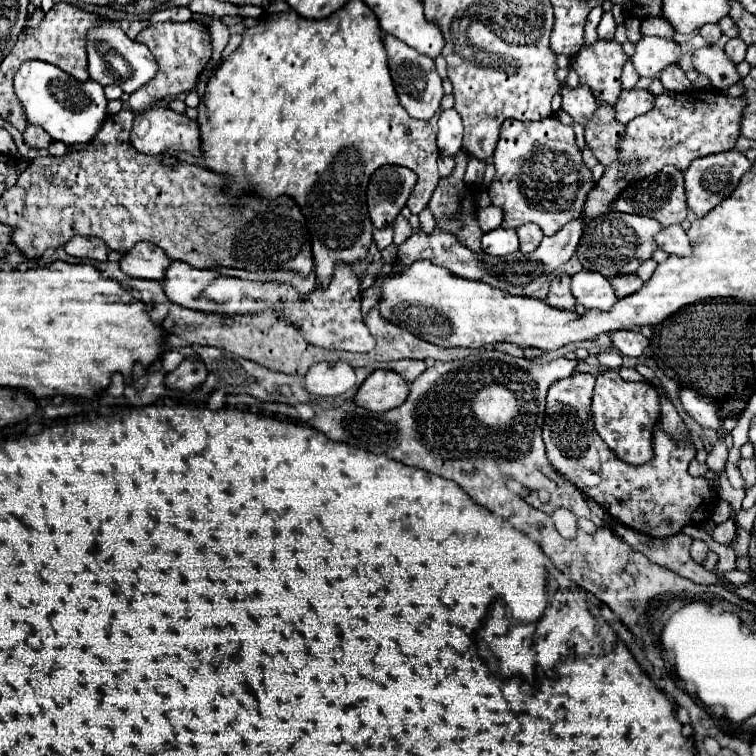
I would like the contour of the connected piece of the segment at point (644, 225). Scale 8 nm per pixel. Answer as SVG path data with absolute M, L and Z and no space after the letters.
M606 211L600 217L592 219L578 243L576 255L584 269L596 271L608 279L616 275L636 273L636 269L654 255L658 245L654 245L654 235L662 229L660 221L642 215L628 215L620 211Z

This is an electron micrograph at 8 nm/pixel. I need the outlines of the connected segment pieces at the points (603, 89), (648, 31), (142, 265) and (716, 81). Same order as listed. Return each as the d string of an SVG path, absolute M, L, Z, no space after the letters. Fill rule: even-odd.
M598 39L594 45L584 47L570 65L578 73L580 85L590 87L600 103L614 107L622 91L620 73L626 61L628 55L620 43Z
M653 15L650 19L641 21L640 30L646 36L666 37L666 39L674 37L674 27L666 19L654 17Z
M150 243L134 245L134 249L130 249L120 261L120 269L126 275L150 281L162 281L162 275L166 275L168 265L170 259L166 257L166 253Z
M716 45L700 47L692 53L692 65L698 73L712 81L714 89L724 89L740 81L736 65L726 57L726 53Z

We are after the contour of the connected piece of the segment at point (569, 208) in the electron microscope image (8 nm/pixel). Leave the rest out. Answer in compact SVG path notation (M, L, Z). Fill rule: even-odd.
M554 115L546 117L542 121L518 121L518 119L506 119L500 129L500 137L494 151L494 167L496 175L488 189L488 195L492 199L492 205L500 207L504 211L502 227L520 227L524 223L536 223L544 235L554 235L560 231L568 221L582 215L586 197L594 187L592 171L582 161L582 151L576 143L574 129L570 125L560 123Z

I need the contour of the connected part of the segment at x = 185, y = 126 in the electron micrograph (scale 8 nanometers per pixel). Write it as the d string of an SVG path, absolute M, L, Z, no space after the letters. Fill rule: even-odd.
M154 107L142 113L136 113L134 125L130 131L130 143L134 145L136 151L146 153L146 155L160 155L164 151L178 153L186 159L198 159L202 161L202 147L200 147L200 129L196 119L188 119L186 115L174 113L172 109L162 109Z

